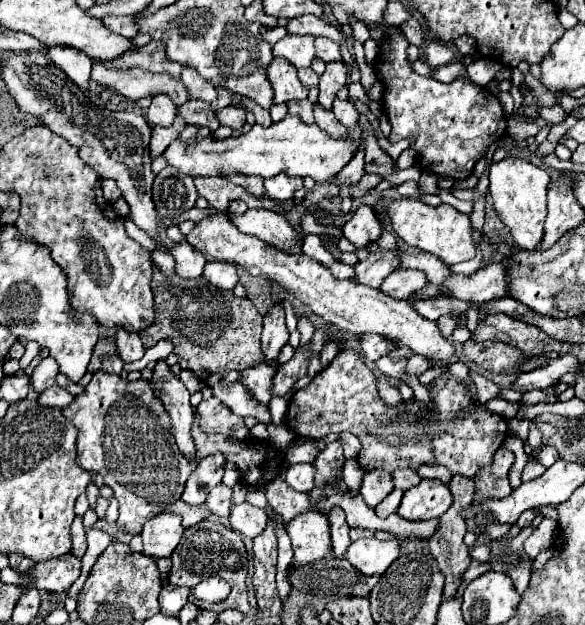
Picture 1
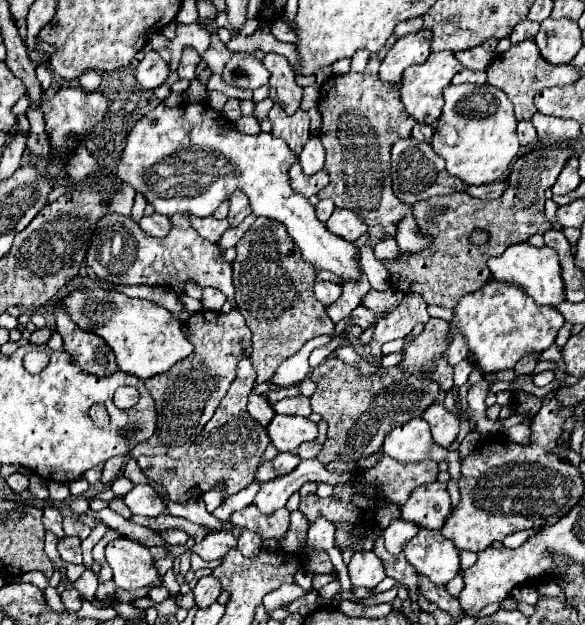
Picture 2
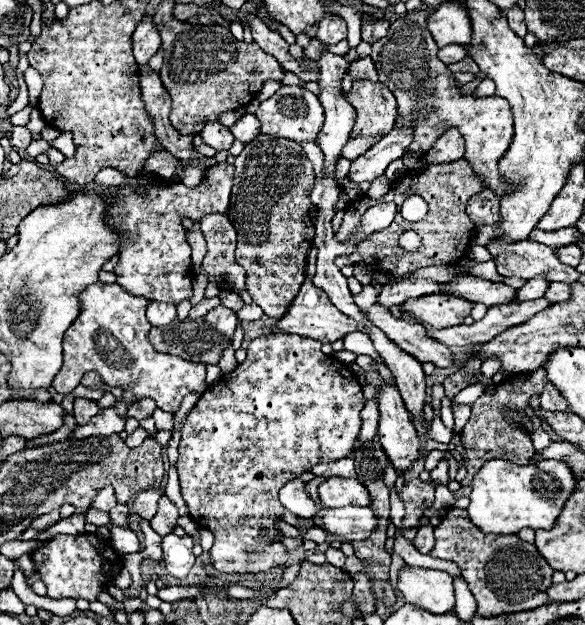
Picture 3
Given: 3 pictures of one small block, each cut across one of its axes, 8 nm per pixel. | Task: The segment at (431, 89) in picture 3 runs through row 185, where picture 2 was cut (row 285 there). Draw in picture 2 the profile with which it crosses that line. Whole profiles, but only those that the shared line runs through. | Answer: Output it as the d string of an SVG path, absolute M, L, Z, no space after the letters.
M490 278L486 286L460 298L454 308L454 318L450 320L448 342L462 334L472 354L472 364L484 374L512 370L516 362L528 354L544 352L554 344L558 328L564 324L564 316L552 306L536 306L522 290L512 284L504 284Z

